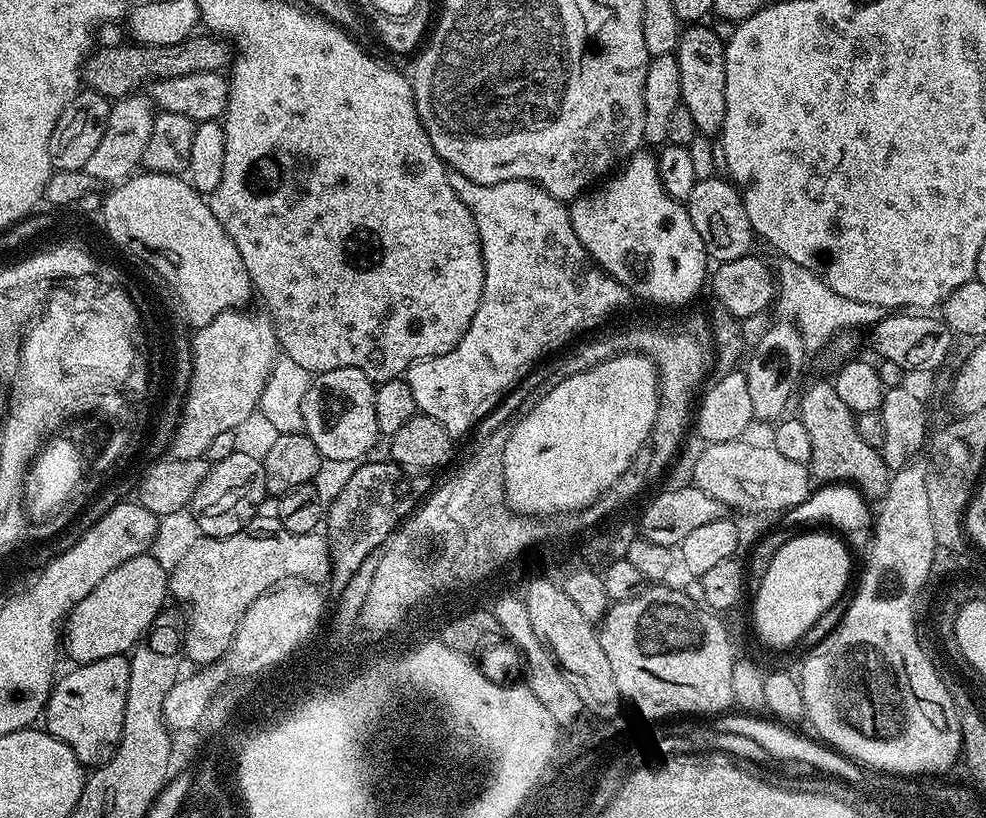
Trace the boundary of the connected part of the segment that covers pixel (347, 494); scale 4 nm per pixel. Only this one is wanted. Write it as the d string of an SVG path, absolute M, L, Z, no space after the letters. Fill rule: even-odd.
M391 462L368 463L356 467L354 474L350 474L350 482L342 486L338 498L334 498L326 508L326 539L332 563L330 583L336 594L358 573L367 556L413 515L418 504L416 484L412 481L415 479L405 469Z

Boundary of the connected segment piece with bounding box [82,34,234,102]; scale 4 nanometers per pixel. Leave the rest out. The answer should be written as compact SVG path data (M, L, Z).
M193 34L174 46L146 46L125 42L113 48L97 47L85 60L82 69L82 84L85 89L107 96L115 102L133 95L136 86L147 85L154 80L178 78L182 74L199 72L224 72L233 59L234 52L229 41L216 34Z

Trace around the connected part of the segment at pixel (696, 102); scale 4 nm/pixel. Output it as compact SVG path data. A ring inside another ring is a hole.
M696 22L685 27L680 34L680 42L674 53L678 62L678 75L682 78L682 94L680 103L683 108L690 110L690 118L694 118L694 126L704 135L712 138L719 137L726 122L726 54L724 53L725 41L712 28L707 28L707 23Z

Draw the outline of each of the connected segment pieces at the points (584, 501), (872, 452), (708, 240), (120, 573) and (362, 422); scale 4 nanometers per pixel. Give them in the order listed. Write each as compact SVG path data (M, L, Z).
M639 354L618 355L606 360L585 372L574 374L564 381L558 382L548 394L541 398L533 409L515 421L509 441L505 446L504 478L505 502L512 511L528 516L548 516L560 513L579 513L590 507L612 484L618 482L621 474L633 467L632 459L640 452L640 447L649 443L649 436L654 426L655 415L658 414L660 402L660 378L653 357Z
M816 380L804 393L802 392L798 396L798 418L810 433L810 471L813 477L820 482L851 484L866 498L883 496L888 489L890 470L880 457L879 448L870 446L863 440L862 434L858 434L857 413L852 412L850 406L842 402L842 398L838 398L835 383L828 381L827 384L824 380Z
M697 179L686 201L690 222L694 222L694 230L698 230L702 246L716 262L742 258L754 248L754 233L750 226L750 218L746 218L746 206L741 189L735 183L724 180Z
M152 554L135 556L106 574L106 578L98 582L82 602L75 604L68 615L62 648L68 651L71 663L79 666L131 653L165 611L164 603L169 603L169 575L169 569L164 569Z
M357 368L321 372L311 381L302 398L303 431L318 446L326 460L360 462L378 441L378 422L374 414L376 388L373 380Z

